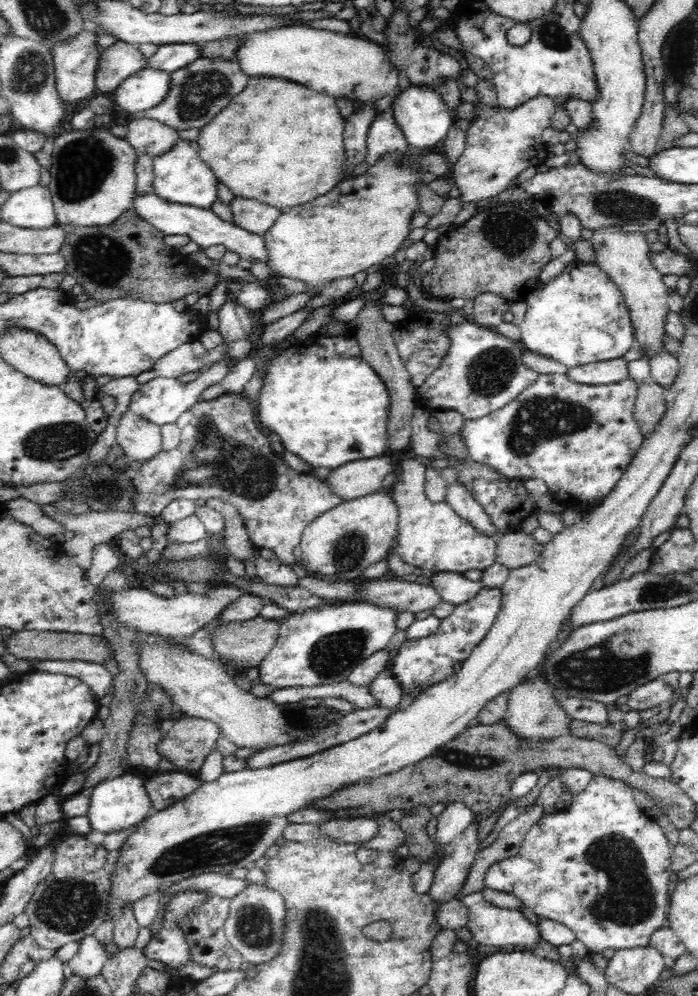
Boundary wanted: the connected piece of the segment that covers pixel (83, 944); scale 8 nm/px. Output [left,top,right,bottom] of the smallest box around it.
[63,934,109,980]

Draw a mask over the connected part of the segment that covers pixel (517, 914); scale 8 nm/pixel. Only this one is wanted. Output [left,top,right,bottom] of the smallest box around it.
[459,891,542,951]

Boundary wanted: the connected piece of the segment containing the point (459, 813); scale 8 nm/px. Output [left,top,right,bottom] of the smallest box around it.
[435,802,474,844]

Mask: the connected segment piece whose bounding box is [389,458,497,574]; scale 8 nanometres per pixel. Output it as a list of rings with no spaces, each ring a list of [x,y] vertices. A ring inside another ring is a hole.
[[[414,458],[400,462],[402,474],[389,489],[398,508],[399,529],[392,552],[406,564],[434,572],[464,574],[469,570],[486,571],[496,562],[497,542],[456,514],[445,502],[430,503],[426,497],[425,466]]]

